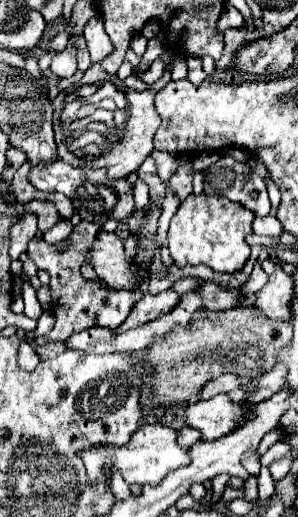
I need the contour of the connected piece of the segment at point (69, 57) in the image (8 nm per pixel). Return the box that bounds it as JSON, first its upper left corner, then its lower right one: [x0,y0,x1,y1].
[51,44,77,78]

